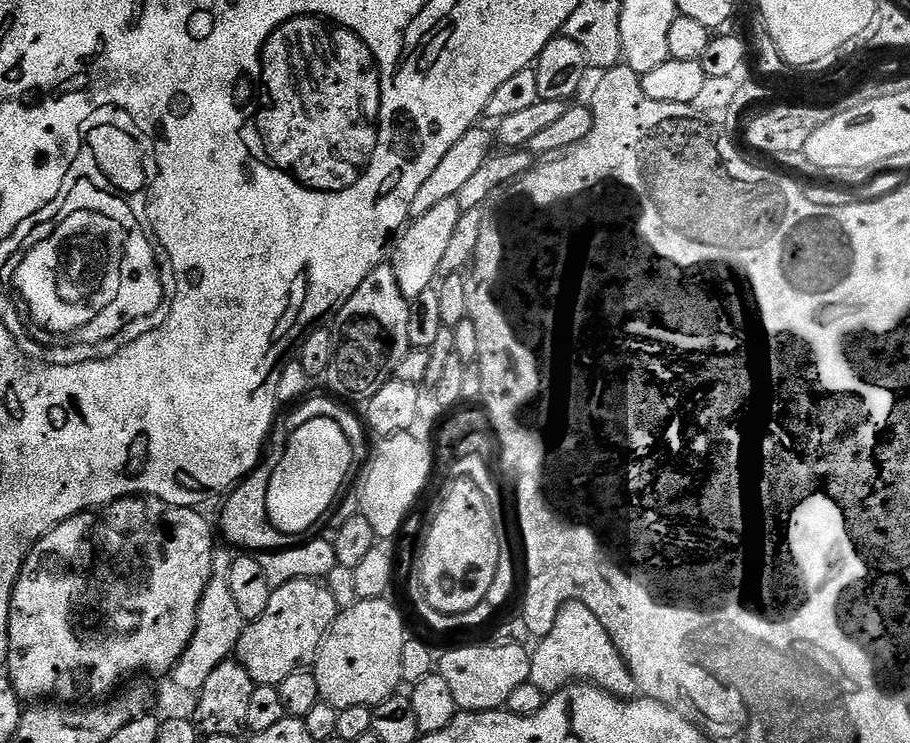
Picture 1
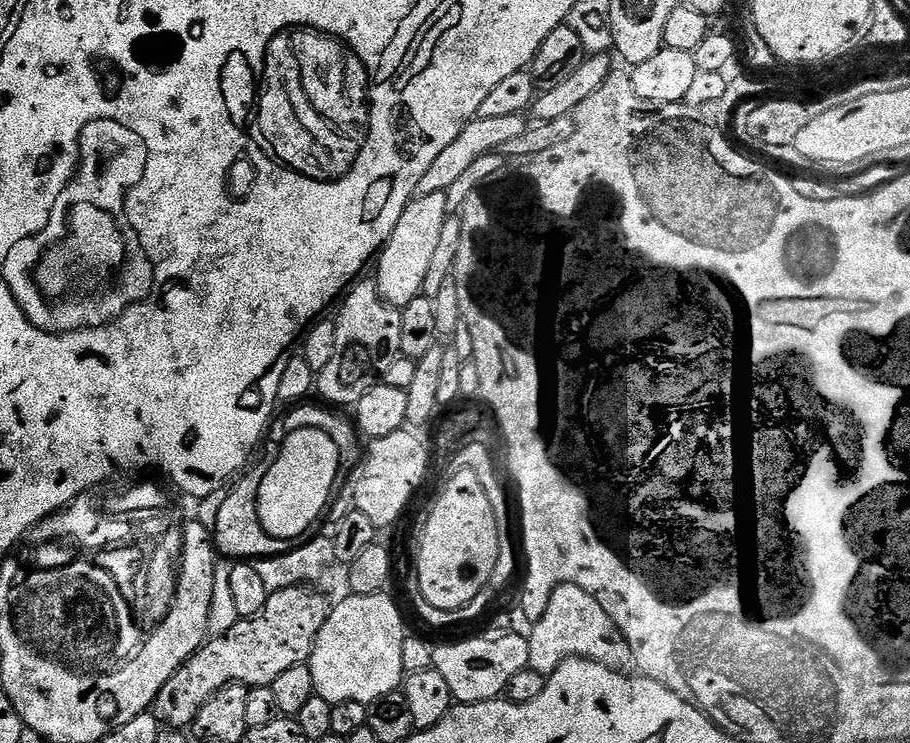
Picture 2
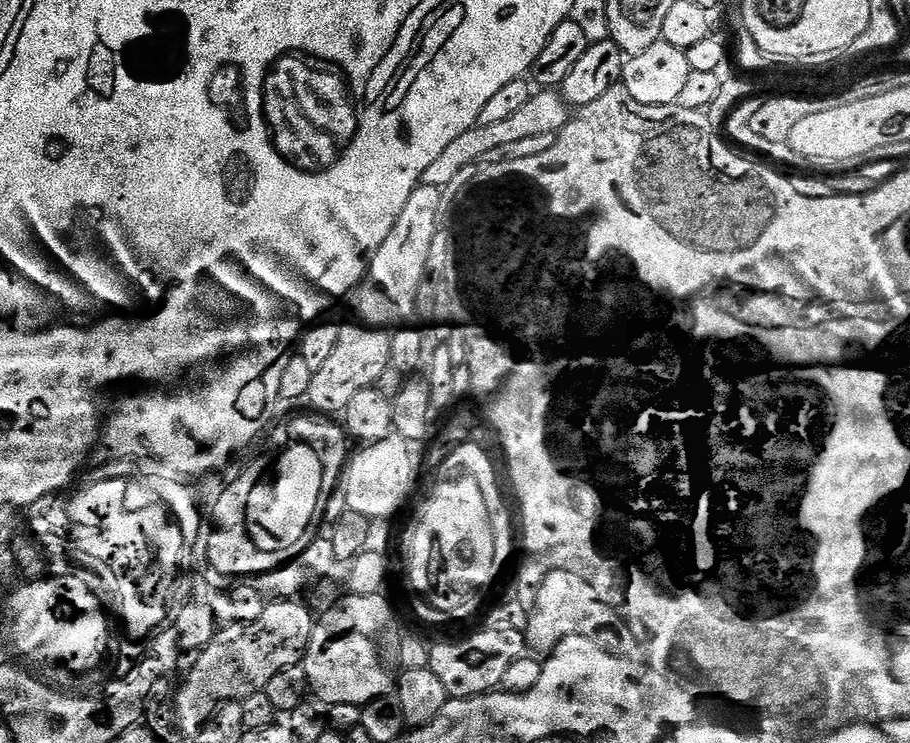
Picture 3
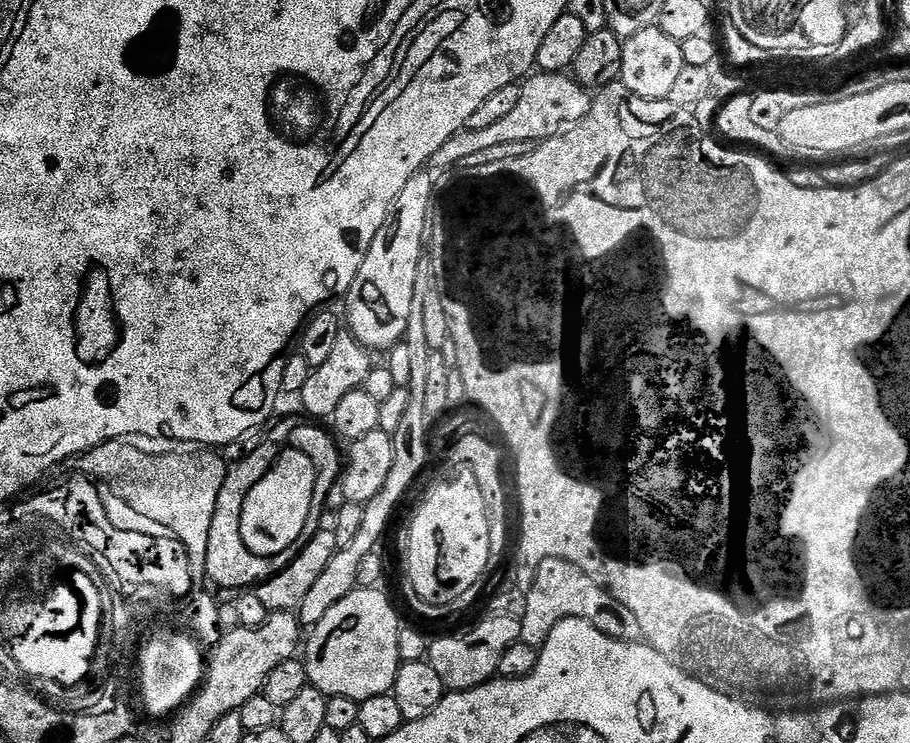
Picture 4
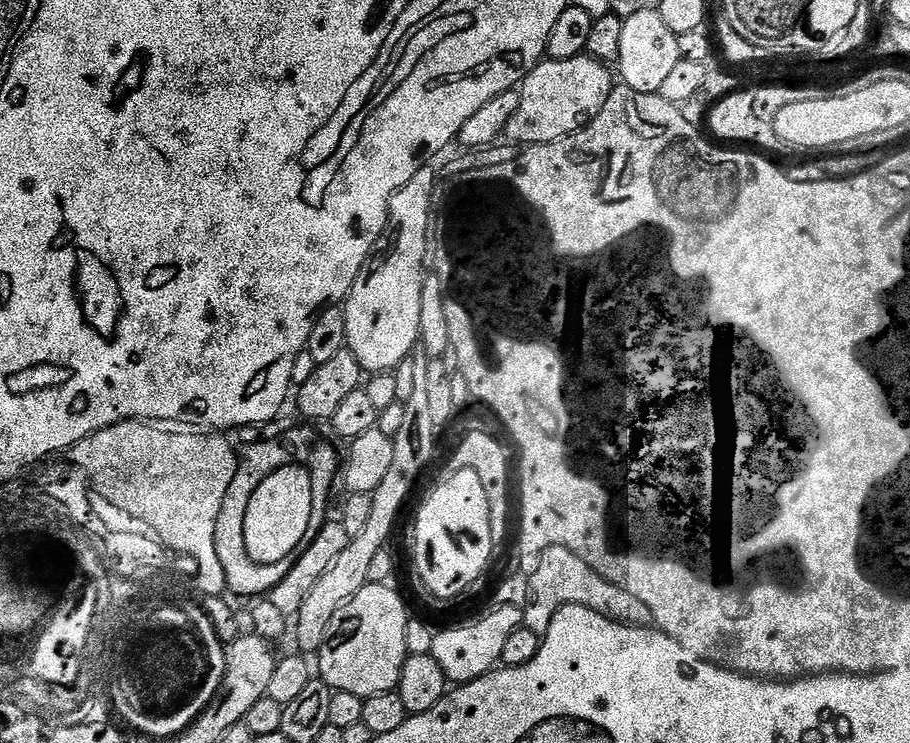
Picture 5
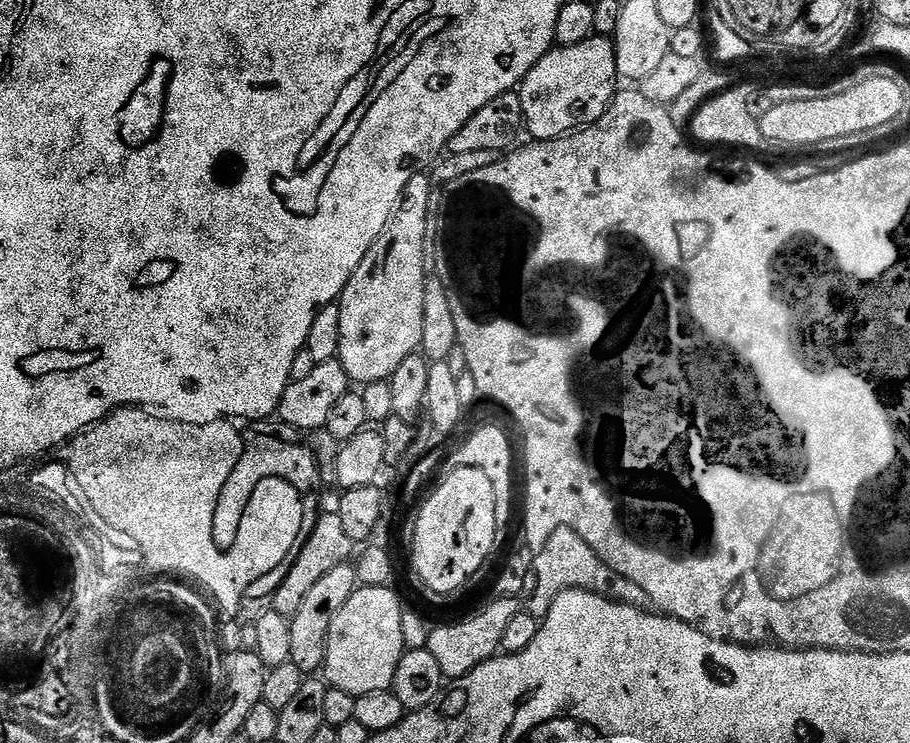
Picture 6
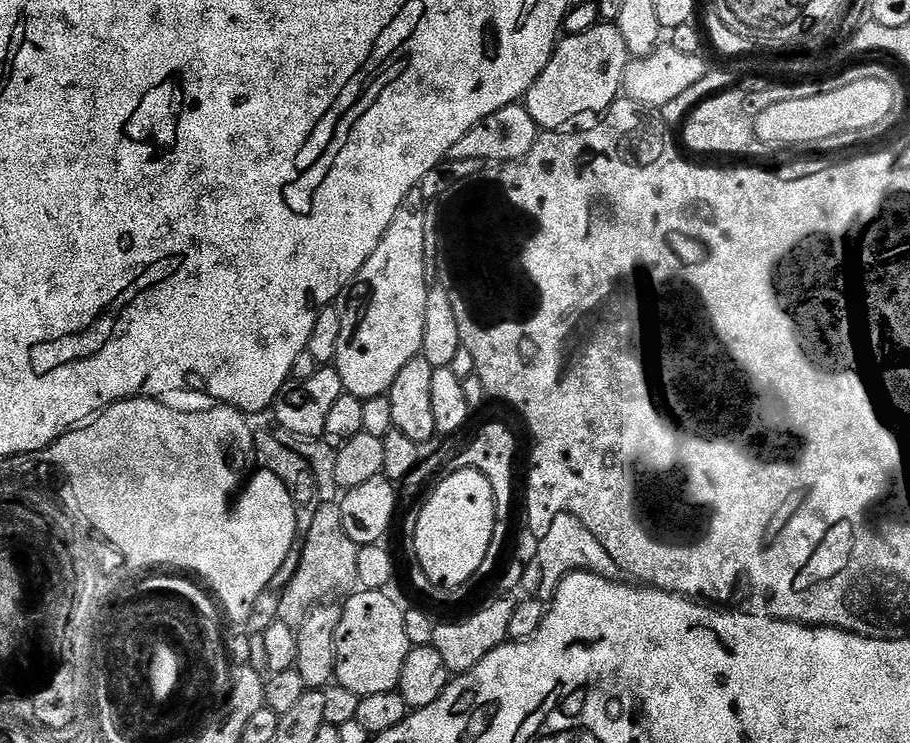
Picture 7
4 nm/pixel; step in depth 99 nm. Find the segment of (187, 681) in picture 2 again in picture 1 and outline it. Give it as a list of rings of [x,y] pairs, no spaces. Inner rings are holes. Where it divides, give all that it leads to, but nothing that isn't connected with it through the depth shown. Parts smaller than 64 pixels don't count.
[[[295,580],[272,590],[265,612],[245,627],[236,643],[235,659],[256,685],[280,683],[315,661],[338,615],[336,596],[320,580]]]

